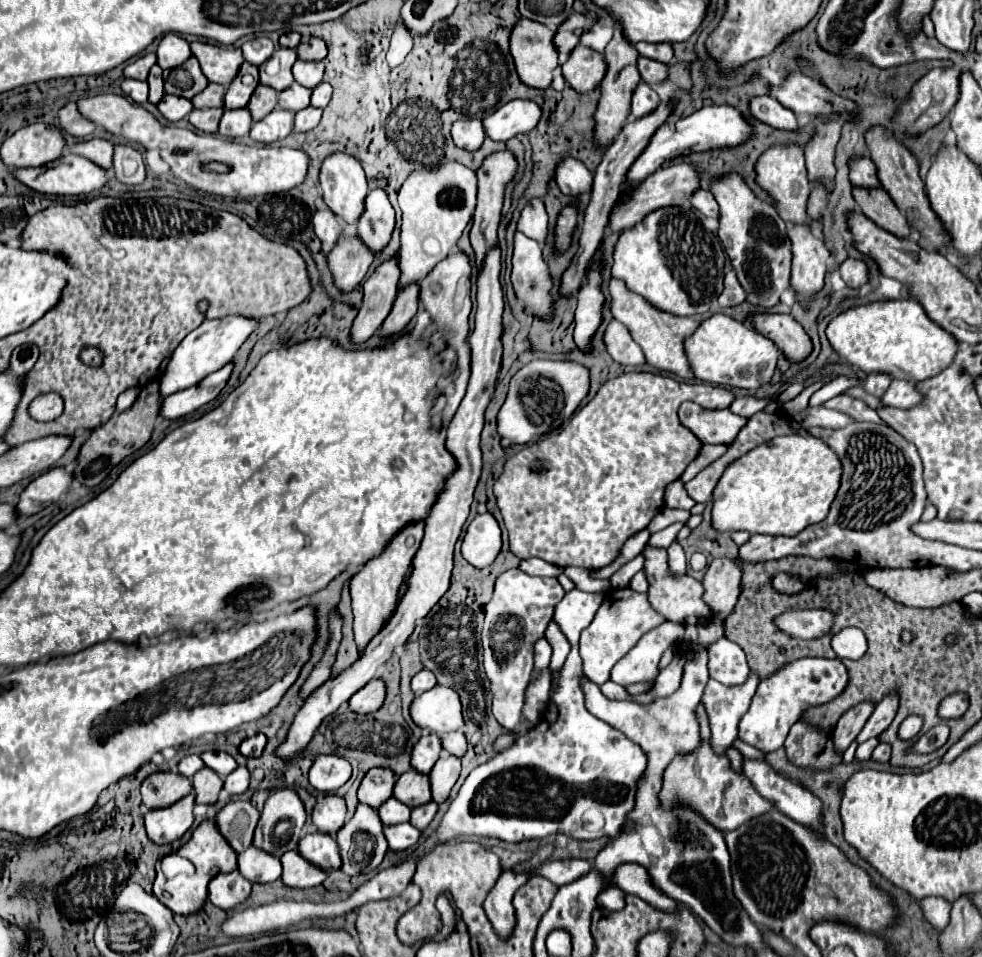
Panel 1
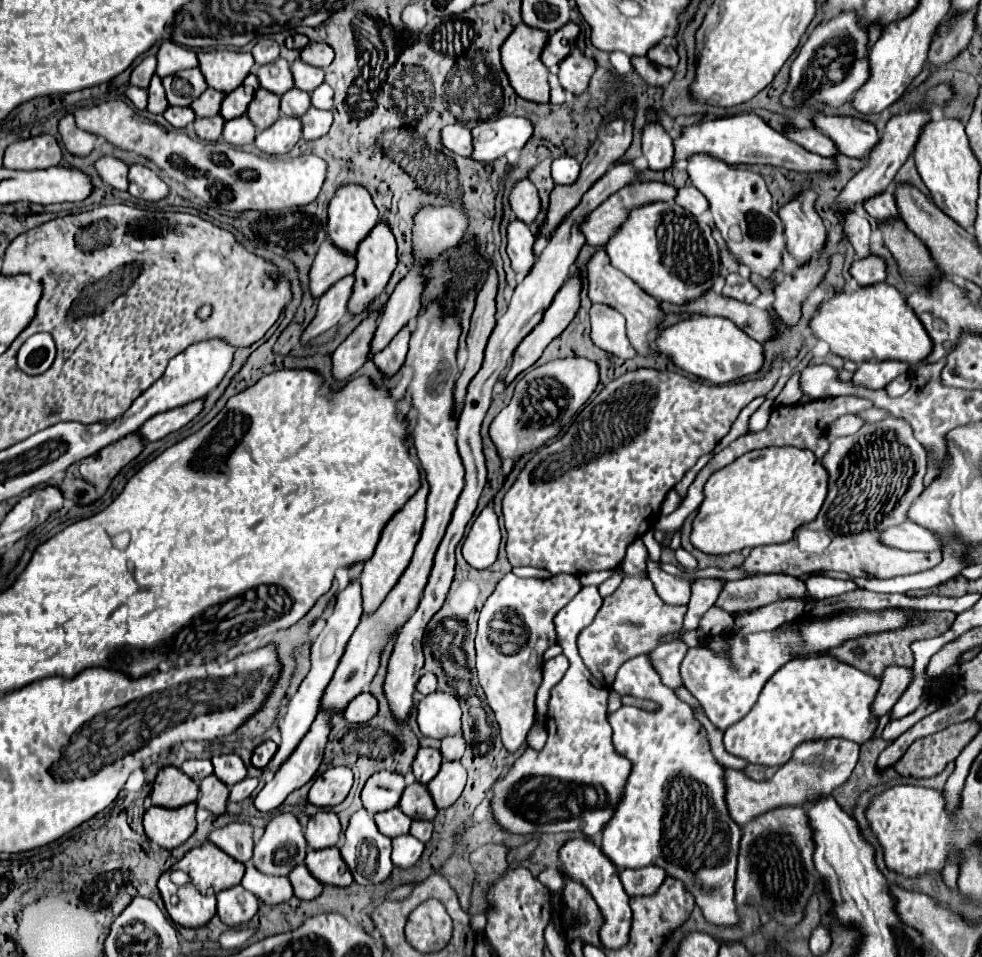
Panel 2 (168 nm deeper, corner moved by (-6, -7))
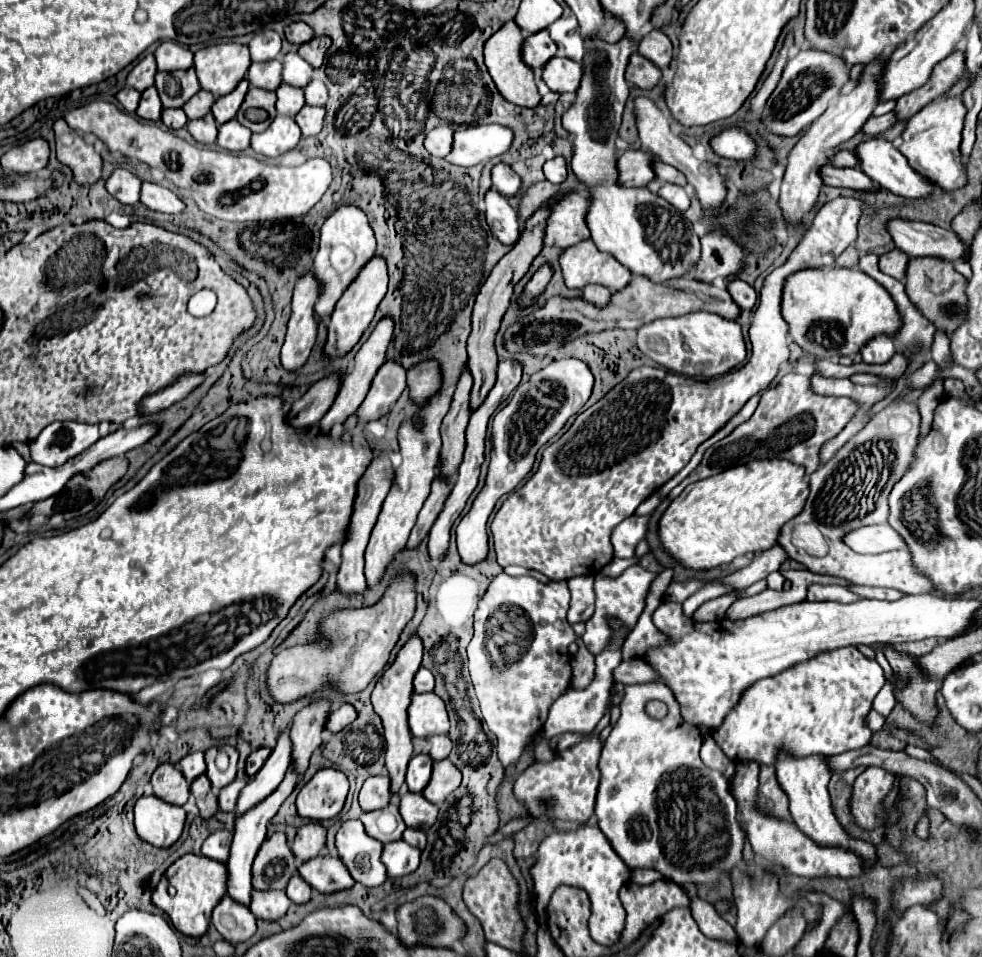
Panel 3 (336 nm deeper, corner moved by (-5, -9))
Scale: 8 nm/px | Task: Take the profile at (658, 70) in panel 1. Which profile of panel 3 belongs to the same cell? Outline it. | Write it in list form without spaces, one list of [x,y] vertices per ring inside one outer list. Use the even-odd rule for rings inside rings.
[[[635,52],[629,58],[625,80],[641,90],[651,90],[659,84],[661,70],[657,70],[657,66],[653,66],[653,62],[649,62],[647,58],[641,58],[641,54]]]

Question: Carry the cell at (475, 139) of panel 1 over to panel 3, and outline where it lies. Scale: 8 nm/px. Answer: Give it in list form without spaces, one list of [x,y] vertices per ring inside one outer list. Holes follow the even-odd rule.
[[[449,126],[433,128],[425,138],[425,148],[429,150],[431,156],[445,158],[453,148],[453,130]]]

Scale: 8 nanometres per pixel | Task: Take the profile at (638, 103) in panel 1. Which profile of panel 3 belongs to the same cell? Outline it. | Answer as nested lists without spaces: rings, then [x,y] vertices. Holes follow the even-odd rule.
[[[661,160],[653,162],[653,170],[655,170],[655,176],[659,180],[663,180],[663,182],[671,182],[671,184],[679,184],[679,186],[687,184],[685,176],[677,168],[673,168],[673,166],[669,166],[669,164],[661,162]]]

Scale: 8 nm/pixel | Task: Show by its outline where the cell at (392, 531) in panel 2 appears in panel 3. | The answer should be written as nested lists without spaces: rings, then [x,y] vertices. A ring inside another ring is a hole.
[[[451,396],[435,398],[433,402],[429,402],[429,406],[425,406],[421,410],[419,416],[423,418],[423,424],[425,424],[423,430],[415,430],[411,420],[403,422],[403,426],[399,430],[399,446],[401,446],[403,464],[395,470],[393,486],[383,502],[383,510],[379,514],[379,520],[371,532],[371,540],[365,550],[365,578],[367,578],[369,588],[377,586],[383,580],[387,568],[395,562],[395,556],[405,548],[407,538],[417,522],[417,514],[419,514],[425,498],[429,496],[431,480],[435,478],[435,466],[437,466],[439,450],[441,450],[439,424],[449,410],[449,402],[451,402]],[[431,424],[433,424],[433,434],[431,434]]]

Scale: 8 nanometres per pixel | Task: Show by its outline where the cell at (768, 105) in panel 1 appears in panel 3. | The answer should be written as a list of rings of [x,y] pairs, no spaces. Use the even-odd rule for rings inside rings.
[[[837,150],[833,152],[833,158],[831,158],[831,164],[835,166],[857,166],[857,156],[849,150]]]

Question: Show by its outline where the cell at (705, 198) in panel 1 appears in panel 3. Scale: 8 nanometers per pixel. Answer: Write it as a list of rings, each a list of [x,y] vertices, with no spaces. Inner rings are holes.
[[[663,184],[659,190],[659,196],[665,198],[669,204],[673,204],[681,212],[685,212],[691,206],[691,198],[689,198],[687,190],[677,184]]]

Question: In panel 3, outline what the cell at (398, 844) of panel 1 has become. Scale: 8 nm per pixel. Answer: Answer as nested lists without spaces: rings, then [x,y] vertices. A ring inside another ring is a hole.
[[[399,840],[399,842],[385,844],[381,862],[387,866],[387,874],[397,878],[415,872],[419,866],[419,856],[421,852],[417,848],[409,846],[405,840]]]

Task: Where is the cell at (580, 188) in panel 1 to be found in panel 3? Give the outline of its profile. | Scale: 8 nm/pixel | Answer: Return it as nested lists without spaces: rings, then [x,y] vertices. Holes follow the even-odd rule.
[[[555,156],[551,160],[545,162],[543,166],[543,172],[545,172],[545,178],[553,184],[561,184],[567,180],[567,174],[569,174],[569,164],[563,156]]]

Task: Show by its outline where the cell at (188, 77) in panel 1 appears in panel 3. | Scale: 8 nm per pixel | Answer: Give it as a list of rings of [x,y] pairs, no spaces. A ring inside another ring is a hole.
[[[195,68],[175,70],[175,72],[157,72],[155,86],[159,90],[163,108],[181,108],[193,94],[201,90]]]

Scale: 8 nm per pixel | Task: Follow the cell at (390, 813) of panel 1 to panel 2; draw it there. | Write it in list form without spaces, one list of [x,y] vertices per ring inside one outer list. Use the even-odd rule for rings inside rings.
[[[398,806],[390,808],[390,810],[384,810],[384,812],[378,812],[374,816],[374,822],[376,822],[378,830],[384,836],[388,836],[388,838],[396,838],[396,836],[408,834],[410,824],[412,824],[412,820]]]

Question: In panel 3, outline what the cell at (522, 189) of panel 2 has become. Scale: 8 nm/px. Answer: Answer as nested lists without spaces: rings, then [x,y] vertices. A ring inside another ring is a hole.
[[[497,164],[493,168],[493,186],[497,188],[499,194],[503,194],[507,200],[517,198],[521,194],[521,178],[511,170],[507,164]]]

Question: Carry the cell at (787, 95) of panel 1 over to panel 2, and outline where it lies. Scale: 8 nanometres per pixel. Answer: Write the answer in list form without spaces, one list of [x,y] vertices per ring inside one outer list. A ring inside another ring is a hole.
[[[818,114],[816,126],[834,140],[842,154],[858,160],[864,160],[880,140],[876,128],[870,122],[862,122],[856,118]]]

